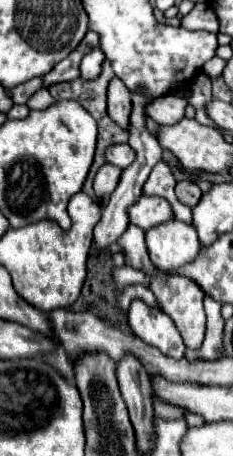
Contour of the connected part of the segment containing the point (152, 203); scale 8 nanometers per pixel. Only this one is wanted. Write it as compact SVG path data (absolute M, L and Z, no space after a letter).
M141 195L139 201L135 201L127 209L129 221L141 229L151 229L151 225L159 225L173 217L171 205L155 195Z

